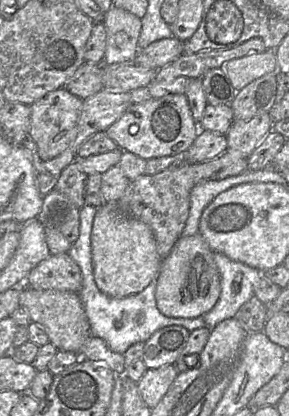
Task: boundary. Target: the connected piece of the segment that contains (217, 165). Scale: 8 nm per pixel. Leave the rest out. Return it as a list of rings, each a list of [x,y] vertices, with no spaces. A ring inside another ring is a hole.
[[[226,150],[213,160],[201,163],[178,163],[154,174],[131,180],[118,204],[130,216],[145,223],[153,232],[157,252],[164,260],[182,236],[190,211],[190,193],[194,186],[209,180],[221,180],[248,170],[248,155]]]

